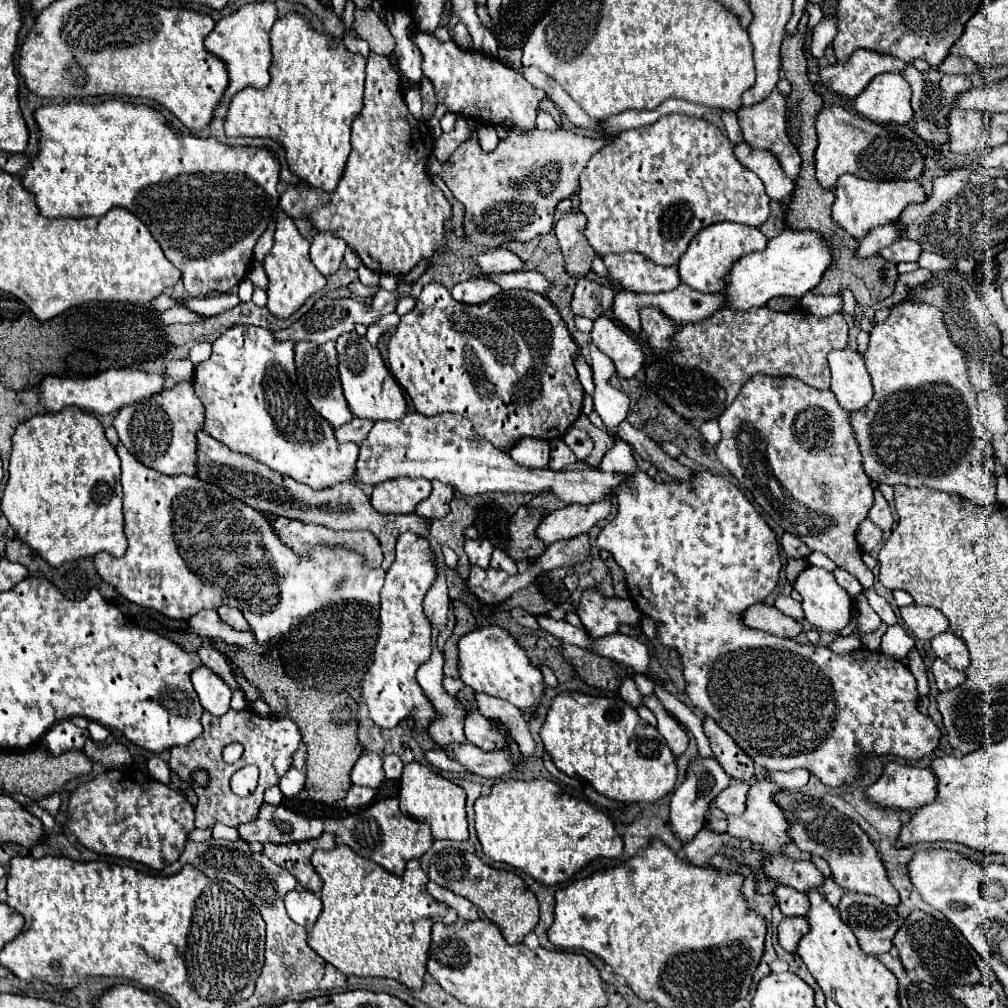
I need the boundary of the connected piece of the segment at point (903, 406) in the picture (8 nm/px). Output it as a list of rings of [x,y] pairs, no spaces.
[[[901,302],[889,308],[889,316],[883,324],[877,324],[871,332],[869,338],[869,348],[865,352],[865,366],[869,368],[869,374],[873,378],[873,388],[875,394],[871,398],[871,402],[867,404],[867,408],[859,410],[859,412],[851,412],[851,426],[855,428],[855,436],[859,442],[859,450],[863,454],[863,468],[867,472],[867,476],[877,482],[877,484],[907,484],[907,486],[925,486],[925,488],[933,488],[933,490],[943,490],[943,492],[951,492],[951,494],[959,494],[963,498],[967,498],[969,502],[977,504],[977,506],[987,506],[987,504],[997,504],[997,480],[996,476],[983,468],[983,452],[985,452],[985,434],[983,428],[979,424],[977,418],[977,406],[975,406],[975,390],[969,384],[967,378],[967,366],[963,364],[963,352],[961,348],[957,348],[951,340],[951,336],[945,330],[943,324],[943,314],[941,310],[937,310],[935,306],[929,304],[909,304],[909,302]]]

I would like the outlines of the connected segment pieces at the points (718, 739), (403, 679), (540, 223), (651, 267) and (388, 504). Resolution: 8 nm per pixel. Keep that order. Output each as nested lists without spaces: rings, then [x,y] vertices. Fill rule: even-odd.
[[[703,718],[703,730],[711,742],[713,754],[717,758],[717,762],[723,766],[723,770],[737,780],[747,780],[753,774],[753,762],[751,758],[735,744],[735,740],[731,740],[731,736],[727,736],[727,732],[723,732],[723,728],[719,728],[719,724],[715,724],[715,720],[711,718]]]
[[[411,532],[399,536],[397,558],[387,570],[379,604],[379,638],[373,648],[373,660],[361,680],[363,698],[371,720],[381,728],[393,728],[403,718],[413,716],[417,732],[425,730],[435,718],[435,710],[417,684],[415,672],[427,662],[431,648],[431,628],[423,614],[423,596],[437,580],[437,566],[429,540]]]
[[[467,122],[471,128],[469,140],[465,140],[445,162],[429,156],[427,170],[441,176],[453,196],[463,204],[465,238],[475,246],[487,248],[499,248],[515,240],[529,242],[541,234],[549,234],[553,230],[557,202],[577,192],[577,180],[587,160],[613,140],[611,136],[585,138],[563,128],[555,132],[533,130],[529,134],[513,134],[501,140],[493,152],[483,152],[477,135],[480,123]]]
[[[625,252],[623,256],[605,256],[603,258],[607,270],[615,280],[621,282],[625,290],[643,292],[643,294],[659,294],[675,290],[681,284],[677,268],[651,264],[645,256],[637,252]]]
[[[395,478],[373,486],[371,504],[381,514],[411,514],[415,506],[431,494],[433,486],[429,480],[417,478]]]

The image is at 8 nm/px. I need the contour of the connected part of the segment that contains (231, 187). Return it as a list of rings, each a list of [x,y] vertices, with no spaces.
[[[107,100],[101,104],[49,104],[49,106],[41,106],[33,112],[33,118],[37,120],[39,126],[39,152],[37,156],[31,160],[31,166],[25,170],[21,184],[23,188],[27,188],[27,192],[31,192],[35,196],[35,204],[39,208],[39,212],[47,218],[81,218],[81,216],[103,216],[107,214],[113,206],[121,206],[127,208],[129,212],[133,212],[153,234],[153,238],[159,242],[161,250],[165,252],[165,256],[171,260],[171,264],[175,264],[181,272],[183,272],[183,286],[187,290],[189,296],[209,296],[211,292],[217,294],[225,294],[231,292],[233,286],[237,286],[243,278],[245,272],[253,260],[253,246],[257,242],[257,238],[267,230],[273,212],[277,208],[279,202],[279,162],[275,158],[275,154],[267,148],[247,148],[247,146],[239,146],[239,148],[231,148],[225,146],[221,142],[217,142],[215,138],[195,138],[195,136],[183,136],[177,134],[171,126],[165,124],[163,116],[149,108],[149,106],[135,106],[129,102],[121,102],[121,100]]]

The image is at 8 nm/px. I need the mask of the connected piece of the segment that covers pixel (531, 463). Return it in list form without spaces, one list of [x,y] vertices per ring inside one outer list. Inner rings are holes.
[[[521,438],[511,450],[509,456],[527,468],[547,468],[549,466],[549,444],[535,438]]]

